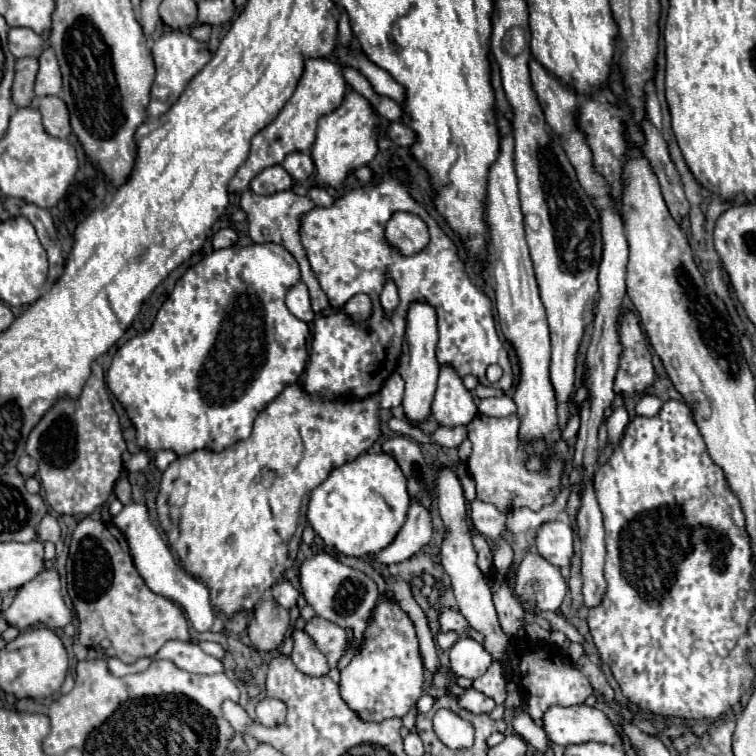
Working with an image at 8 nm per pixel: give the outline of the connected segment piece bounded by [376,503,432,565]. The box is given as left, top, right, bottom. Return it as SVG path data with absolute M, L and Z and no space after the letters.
M412 503L408 517L396 539L376 557L382 565L394 565L416 555L432 539L432 513L422 503Z

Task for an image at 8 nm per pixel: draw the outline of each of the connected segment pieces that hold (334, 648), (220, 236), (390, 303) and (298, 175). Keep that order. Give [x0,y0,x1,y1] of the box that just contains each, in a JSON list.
[[304,617,348,667],[212,227,238,249],[382,281,398,315],[282,153,314,183]]

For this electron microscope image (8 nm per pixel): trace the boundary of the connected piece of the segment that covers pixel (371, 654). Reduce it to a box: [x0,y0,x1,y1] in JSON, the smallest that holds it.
[340,599,424,723]

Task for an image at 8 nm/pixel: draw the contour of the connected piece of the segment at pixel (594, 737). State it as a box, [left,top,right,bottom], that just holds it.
[544,705,620,745]

